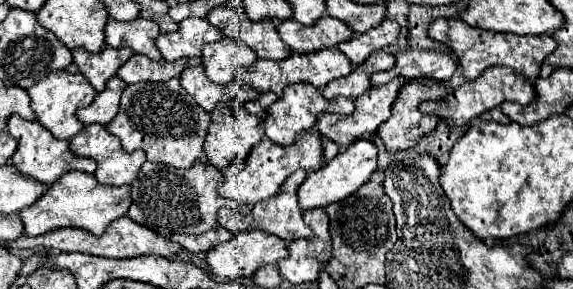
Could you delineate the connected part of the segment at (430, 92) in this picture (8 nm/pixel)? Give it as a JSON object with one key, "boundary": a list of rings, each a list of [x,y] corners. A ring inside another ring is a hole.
{"boundary":[[[413,79],[407,81],[399,95],[397,101],[391,107],[391,117],[379,125],[377,135],[381,137],[385,149],[389,153],[405,151],[411,149],[419,143],[421,137],[429,133],[419,133],[419,123],[421,123],[421,111],[417,109],[421,101],[427,99],[441,99],[449,91],[433,79]]]}

